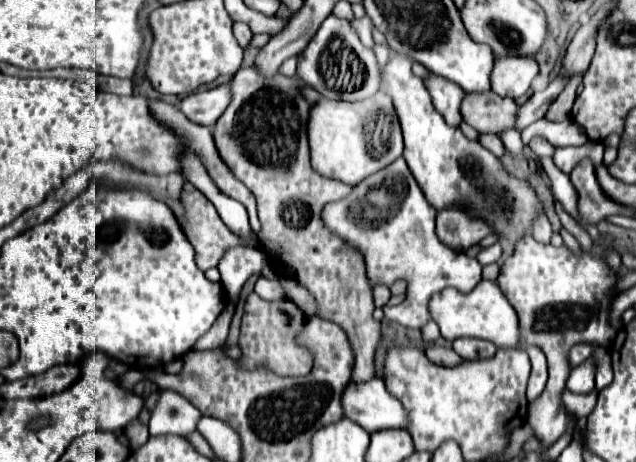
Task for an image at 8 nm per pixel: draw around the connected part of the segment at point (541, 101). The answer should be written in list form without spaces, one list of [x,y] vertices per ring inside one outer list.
[[[558,76],[558,78],[554,78],[554,80],[548,84],[546,90],[534,92],[522,106],[518,106],[518,116],[516,116],[514,128],[516,128],[516,130],[524,130],[524,128],[530,126],[532,122],[544,118],[548,106],[550,106],[550,104],[556,100],[556,96],[564,90],[566,82],[568,82],[566,78],[562,80],[562,76]]]

